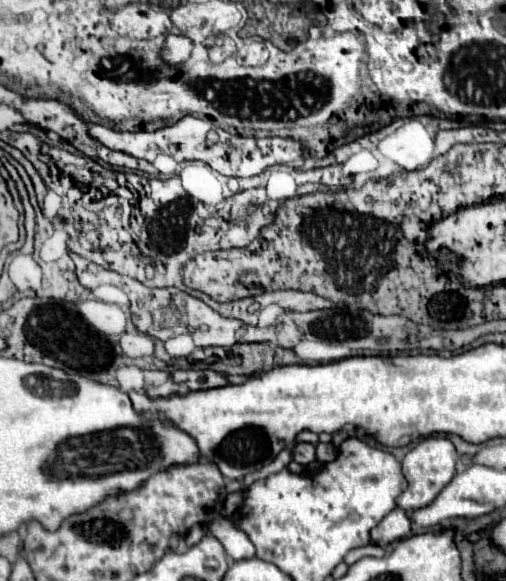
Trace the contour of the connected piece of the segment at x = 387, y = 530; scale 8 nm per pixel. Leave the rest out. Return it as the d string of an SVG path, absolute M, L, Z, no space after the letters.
M395 507L377 527L371 529L371 543L379 547L387 547L389 543L405 537L411 531L411 521L407 511Z

